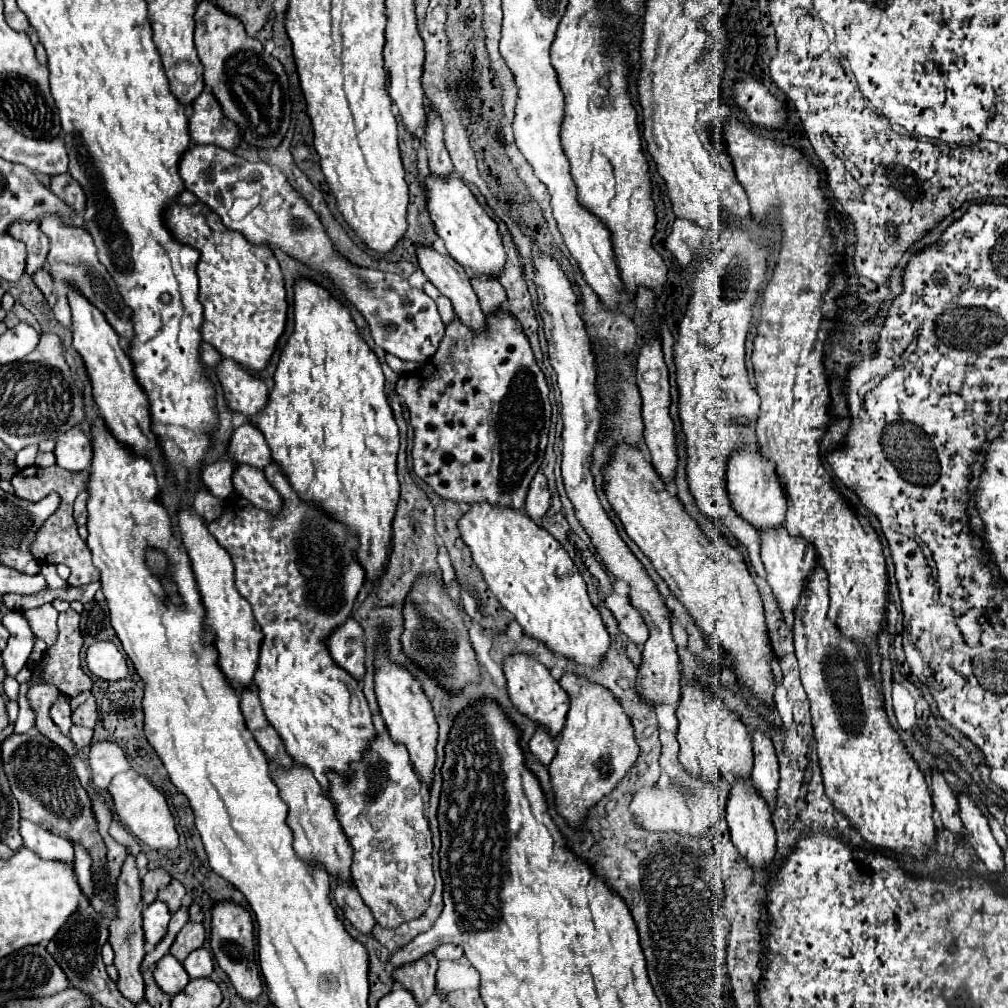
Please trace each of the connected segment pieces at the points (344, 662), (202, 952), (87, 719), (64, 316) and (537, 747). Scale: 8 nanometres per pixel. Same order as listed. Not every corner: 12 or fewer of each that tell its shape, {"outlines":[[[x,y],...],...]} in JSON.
{"outlines":[[[347,619],[327,637],[333,661],[365,673],[365,635]],[[195,949],[185,961],[191,979],[209,977],[213,955],[207,949]],[[95,697],[73,711],[73,723],[93,729],[99,719]],[[61,293],[53,315],[63,327],[71,327],[71,307]],[[537,729],[529,741],[535,757],[549,765],[555,757],[555,737]]]}

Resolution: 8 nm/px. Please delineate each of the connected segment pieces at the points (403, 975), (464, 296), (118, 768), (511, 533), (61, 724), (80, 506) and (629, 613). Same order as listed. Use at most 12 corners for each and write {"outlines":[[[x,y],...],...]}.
{"outlines":[[[437,957],[395,969],[393,979],[415,995],[419,1005],[435,993]],[[431,245],[417,247],[425,277],[473,331],[483,311],[465,269]],[[111,741],[91,745],[89,765],[97,789],[107,789],[129,769],[123,749]],[[485,501],[457,525],[527,635],[597,667],[609,633],[555,537]],[[59,695],[51,719],[65,735],[71,729],[69,697]],[[87,491],[75,499],[77,525],[87,523]],[[611,593],[605,605],[619,629],[637,645],[649,637],[641,613],[625,595]]]}

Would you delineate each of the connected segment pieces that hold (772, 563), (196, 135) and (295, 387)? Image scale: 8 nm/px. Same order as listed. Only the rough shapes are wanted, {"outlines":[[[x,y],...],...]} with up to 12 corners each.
{"outlines":[[[783,525],[761,535],[779,607],[793,611],[815,567],[815,547]],[[209,87],[191,103],[189,137],[229,151],[237,125],[223,115]],[[297,277],[255,417],[379,583],[399,429],[349,309]]]}

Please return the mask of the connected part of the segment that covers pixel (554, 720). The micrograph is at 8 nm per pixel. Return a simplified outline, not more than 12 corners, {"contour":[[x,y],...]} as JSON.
{"contour":[[529,653],[507,655],[513,705],[557,735],[569,697]]}

